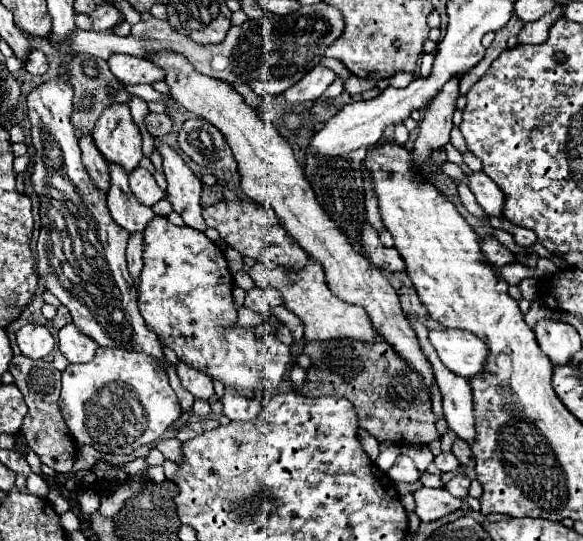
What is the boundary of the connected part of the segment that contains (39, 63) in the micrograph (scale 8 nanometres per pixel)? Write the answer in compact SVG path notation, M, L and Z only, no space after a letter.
M31 51L31 57L25 65L25 69L31 73L31 75L45 75L47 73L47 57L41 53L41 51Z

